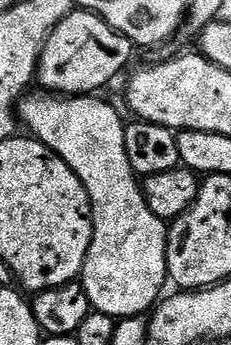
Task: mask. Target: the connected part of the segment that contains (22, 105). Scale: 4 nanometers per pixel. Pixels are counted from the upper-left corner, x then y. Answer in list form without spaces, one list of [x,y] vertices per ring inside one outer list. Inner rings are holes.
[[[37,93],[19,101],[17,117],[30,122],[29,133],[80,176],[80,184],[84,184],[88,192],[95,239],[106,245],[90,246],[82,265],[80,281],[84,292],[88,292],[91,307],[116,320],[136,318],[153,311],[163,297],[162,289],[168,286],[168,226],[148,208],[143,183],[134,173],[132,164],[128,164],[128,152],[124,149],[127,123],[122,122],[108,103],[101,102],[101,97]],[[145,234],[146,246],[142,246]]]

